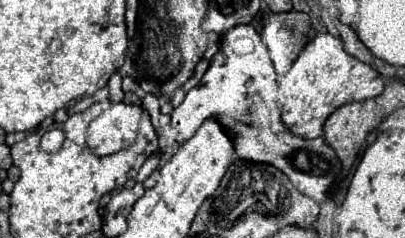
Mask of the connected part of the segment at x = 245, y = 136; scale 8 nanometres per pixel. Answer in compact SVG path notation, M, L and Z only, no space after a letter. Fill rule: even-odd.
M252 24L237 25L227 31L221 51L213 57L211 67L201 81L185 95L183 103L173 109L171 127L177 131L177 143L183 145L207 119L213 119L223 127L237 159L277 167L291 179L299 193L321 203L337 173L335 155L325 145L323 137L305 139L291 133L287 125L283 125L277 93L277 71L269 57L267 45ZM323 161L329 165L329 169L323 169Z

